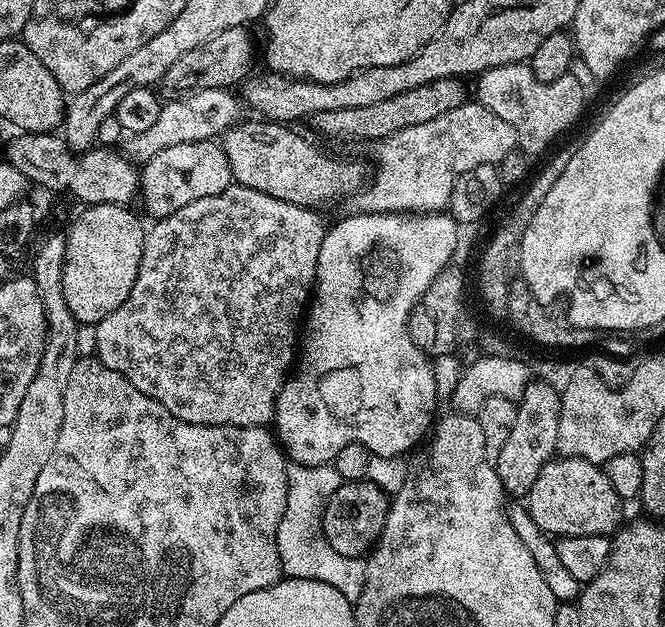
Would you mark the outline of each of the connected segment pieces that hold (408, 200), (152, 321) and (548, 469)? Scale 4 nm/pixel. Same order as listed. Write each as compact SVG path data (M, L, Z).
M466 102L430 122L406 126L375 145L376 177L368 192L361 191L361 213L440 214L450 202L454 182L466 170L487 164L499 165L506 154L517 151L516 132L498 114L478 102Z
M233 183L232 187L222 190L222 194L214 194L214 198L198 198L198 202L190 202L190 206L182 206L182 210L174 210L174 214L157 219L153 223L156 225L147 229L138 276L134 278L134 286L126 302L122 302L114 314L106 314L106 318L96 325L95 355L107 368L122 373L131 384L138 386L138 390L142 390L142 394L166 406L166 410L170 410L170 414L182 422L251 428L271 425L276 415L280 388L288 379L298 356L298 333L316 283L318 250L322 250L326 231L326 224L320 221L318 213L312 208L270 198L270 194L262 194L262 190L250 190Z
M553 458L546 466L542 466L542 474L538 474L534 486L528 491L526 507L528 513L534 518L534 522L538 522L542 531L553 538L562 536L611 537L621 527L622 501L614 490L614 486L610 486L610 478L606 478L601 465L591 464L582 458Z

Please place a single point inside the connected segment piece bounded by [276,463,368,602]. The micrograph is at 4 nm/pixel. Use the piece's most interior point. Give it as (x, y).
(304, 554)

